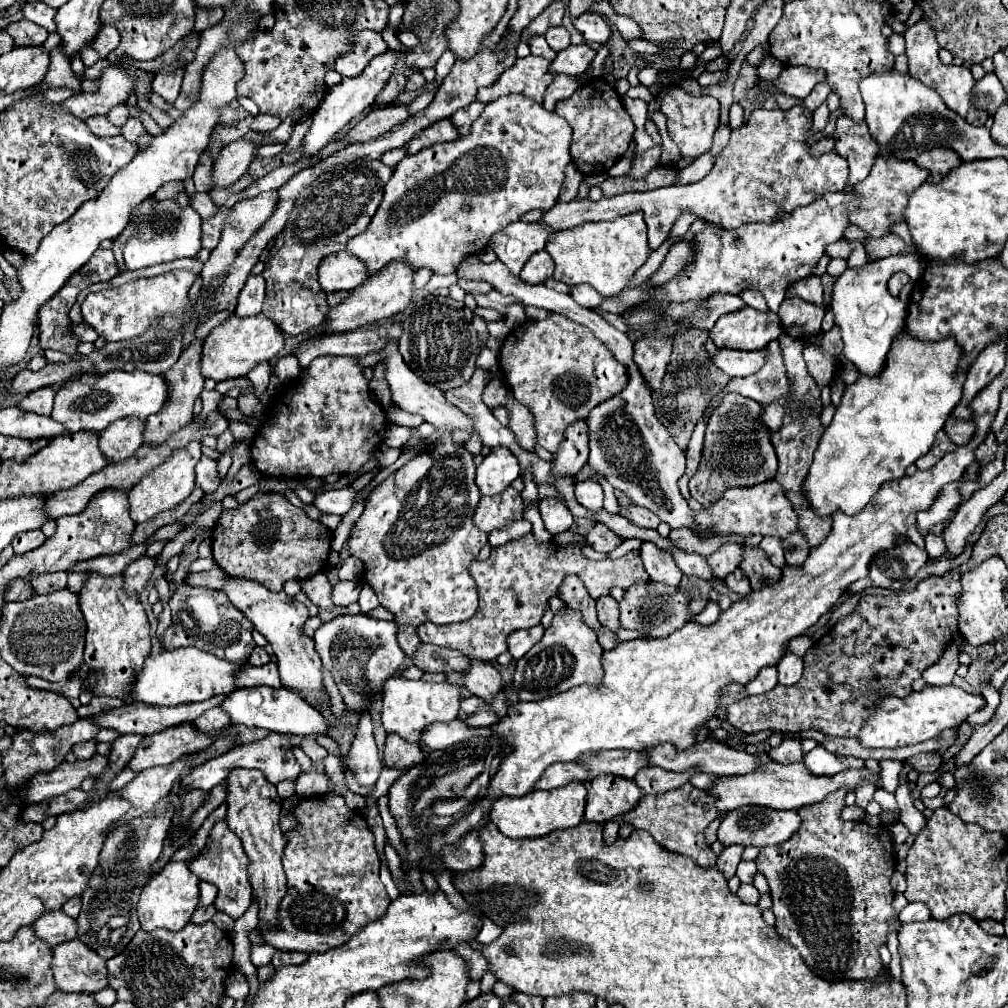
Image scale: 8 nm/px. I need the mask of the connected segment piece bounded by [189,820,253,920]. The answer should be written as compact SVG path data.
M225 820L215 822L215 826L209 832L205 848L207 848L207 852L201 852L199 856L195 856L193 862L189 862L189 870L193 874L197 874L201 880L211 882L219 888L215 908L229 914L233 920L237 920L247 912L251 898L253 898L251 896L251 884L249 884L249 872L247 872L249 858L241 848L241 840L227 828Z

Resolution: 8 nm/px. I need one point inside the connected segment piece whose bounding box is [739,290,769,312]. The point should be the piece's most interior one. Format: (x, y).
(752, 297)

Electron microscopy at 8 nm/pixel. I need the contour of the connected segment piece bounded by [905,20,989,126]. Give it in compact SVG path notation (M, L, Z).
M919 20L915 26L907 28L905 30L905 40L907 40L907 58L909 58L909 74L923 80L923 84L935 88L939 92L939 96L943 98L943 102L947 104L947 108L951 108L953 112L957 112L959 116L963 116L969 124L975 124L975 126L983 126L989 118L989 114L981 108L975 108L973 102L971 102L971 92L977 84L977 80L973 78L971 70L967 66L945 66L937 52L939 52L939 44L937 44L937 38L935 38L935 32L929 30L929 28L921 28L921 24L927 24L925 20Z

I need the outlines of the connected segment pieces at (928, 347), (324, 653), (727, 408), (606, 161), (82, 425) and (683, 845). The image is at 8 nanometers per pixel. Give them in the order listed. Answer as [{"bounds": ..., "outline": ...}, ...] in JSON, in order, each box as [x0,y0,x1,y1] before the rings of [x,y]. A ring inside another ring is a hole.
[{"bounds":[803,330,967,516],"outline":[[[903,330],[891,344],[879,376],[861,374],[857,382],[845,386],[835,416],[819,440],[815,460],[803,484],[803,492],[819,516],[829,516],[835,510],[851,516],[861,512],[885,482],[903,478],[905,470],[929,452],[935,442],[935,434],[943,428],[945,420],[963,396],[963,380],[967,378],[967,372],[959,372],[959,360],[963,360],[963,348],[955,344],[953,336],[939,342],[923,342],[919,338],[911,338],[911,334]]]},{"bounds":[315,614,405,710],"outline":[[[367,614],[359,616],[339,616],[331,622],[321,624],[315,630],[315,650],[321,656],[323,666],[333,674],[339,692],[351,710],[367,710],[373,696],[383,690],[383,682],[403,668],[405,654],[397,644],[397,624],[371,618]]]},{"bounds":[689,394,777,508],"outline":[[[727,394],[719,408],[711,414],[705,430],[701,462],[697,472],[689,480],[691,496],[699,500],[703,508],[711,508],[711,504],[717,502],[729,488],[755,486],[775,478],[777,456],[769,440],[769,432],[767,428],[763,428],[763,420],[759,420],[759,412],[763,412],[763,406],[759,402],[739,394]],[[711,460],[721,466],[719,472],[711,472]]]},{"bounds":[555,78,635,176],"outline":[[[593,78],[587,84],[579,86],[573,96],[557,102],[555,112],[573,128],[571,158],[579,172],[583,172],[585,176],[597,174],[605,166],[609,168],[611,164],[615,164],[627,152],[629,140],[635,132],[635,124],[625,110],[615,86],[605,78]]]},{"bounds":[51,370,167,432],"outline":[[[111,370],[103,376],[79,376],[75,380],[65,382],[55,396],[51,416],[69,432],[101,432],[111,422],[121,418],[135,416],[139,420],[145,420],[147,416],[159,412],[163,404],[167,404],[167,380],[163,380],[163,376],[151,376],[149,372],[139,370]]]},{"bounds":[617,784,719,868],"outline":[[[685,784],[681,788],[657,794],[657,796],[645,796],[637,808],[633,808],[631,812],[617,816],[617,822],[631,822],[635,828],[639,830],[647,830],[659,846],[671,850],[671,852],[679,852],[679,854],[687,854],[691,856],[699,866],[703,868],[711,868],[715,866],[717,856],[711,852],[711,848],[705,844],[703,838],[703,830],[719,816],[719,810],[715,808],[715,798],[711,794],[707,794],[705,790],[699,790],[691,784]]]}]

